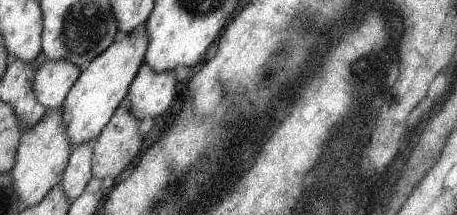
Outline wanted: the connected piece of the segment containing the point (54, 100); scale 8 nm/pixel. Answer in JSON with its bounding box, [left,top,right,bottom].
[32,61,82,109]

